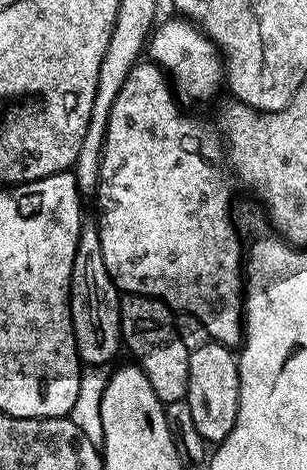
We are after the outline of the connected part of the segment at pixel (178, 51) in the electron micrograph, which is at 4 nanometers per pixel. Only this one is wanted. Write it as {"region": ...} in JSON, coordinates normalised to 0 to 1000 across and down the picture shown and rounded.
{"region":[[[531,43],[498,64],[482,89],[485,128],[528,145],[531,155],[560,168],[564,187],[596,217],[684,215],[730,189],[730,174],[739,170],[723,109],[632,47],[577,43]]]}

